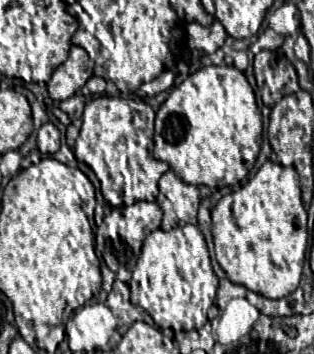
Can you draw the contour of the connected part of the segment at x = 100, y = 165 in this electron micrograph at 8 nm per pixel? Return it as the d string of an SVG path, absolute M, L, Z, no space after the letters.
M97 96L85 104L81 134L75 144L75 158L85 162L97 176L101 184L101 194L111 206L131 206L137 201L155 202L157 182L161 174L169 170L169 164L153 158L153 120L155 112L149 104L131 98L113 98L113 96Z

